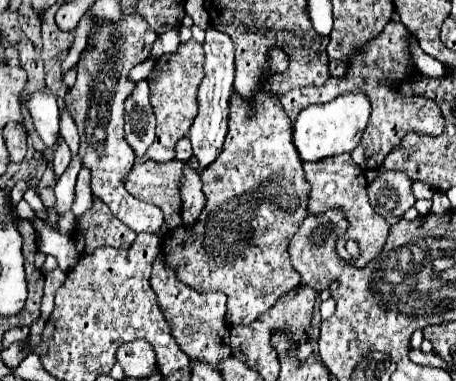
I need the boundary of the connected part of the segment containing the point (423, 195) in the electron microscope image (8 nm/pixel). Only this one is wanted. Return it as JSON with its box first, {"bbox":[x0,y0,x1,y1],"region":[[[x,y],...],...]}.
{"bbox":[412,180,434,200],"region":[[[418,180],[413,181],[412,192],[417,200],[432,199],[434,195],[434,190],[430,187],[430,185]]]}

